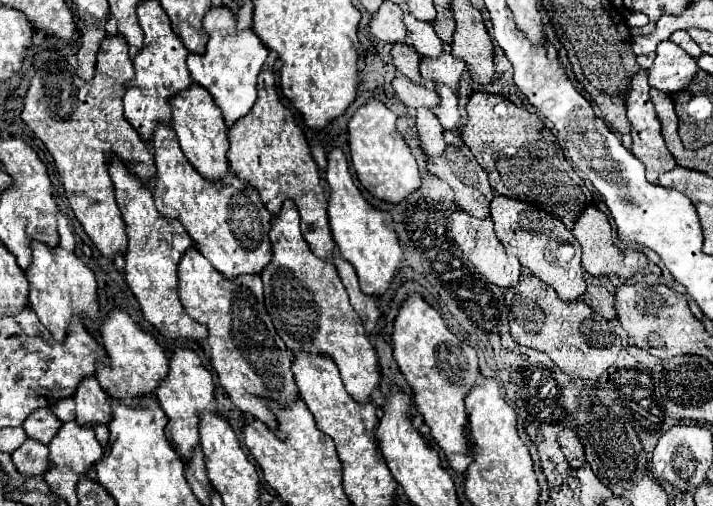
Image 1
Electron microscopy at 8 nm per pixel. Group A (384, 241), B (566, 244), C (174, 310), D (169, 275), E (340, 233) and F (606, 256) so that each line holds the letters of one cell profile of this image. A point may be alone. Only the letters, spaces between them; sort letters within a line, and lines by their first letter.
A E
B
C D
F

